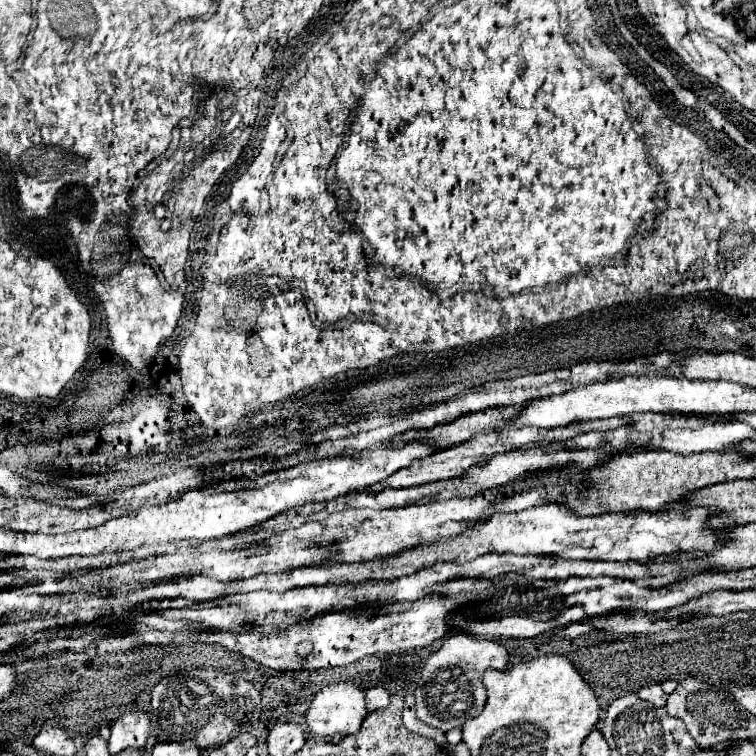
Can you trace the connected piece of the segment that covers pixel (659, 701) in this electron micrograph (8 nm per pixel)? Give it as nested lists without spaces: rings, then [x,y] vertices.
[[[660,684],[640,688],[640,690],[638,690],[638,696],[640,696],[642,700],[654,704],[654,706],[666,706],[666,698],[668,698],[668,694],[660,688]]]

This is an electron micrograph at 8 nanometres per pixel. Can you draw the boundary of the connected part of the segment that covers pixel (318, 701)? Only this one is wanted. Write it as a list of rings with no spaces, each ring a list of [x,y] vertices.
[[[338,682],[332,686],[322,688],[316,698],[312,700],[312,706],[306,714],[306,724],[312,734],[320,738],[330,738],[334,734],[356,734],[362,726],[362,720],[368,716],[366,702],[364,702],[364,688],[356,686],[354,682]]]

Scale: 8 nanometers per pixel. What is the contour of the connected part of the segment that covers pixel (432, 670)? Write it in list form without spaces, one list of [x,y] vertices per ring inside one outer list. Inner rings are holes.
[[[452,634],[448,638],[444,638],[440,650],[432,652],[428,658],[428,664],[422,670],[422,678],[414,690],[414,698],[416,698],[416,714],[422,722],[426,722],[428,726],[440,728],[442,732],[452,730],[456,726],[462,726],[466,722],[466,718],[470,716],[478,716],[478,712],[482,712],[484,704],[486,704],[486,686],[482,684],[482,674],[488,668],[506,668],[508,666],[508,650],[506,646],[502,646],[496,640],[484,640],[484,638],[472,638],[468,634]]]

